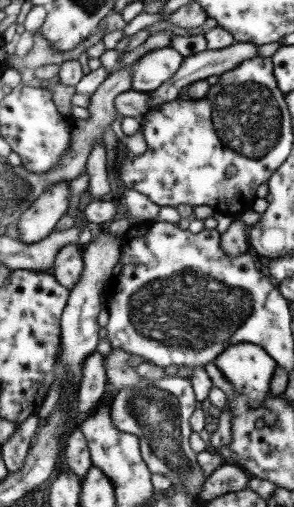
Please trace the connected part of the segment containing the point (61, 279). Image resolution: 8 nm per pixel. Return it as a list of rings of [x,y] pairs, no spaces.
[[[65,244],[55,254],[52,266],[52,276],[65,289],[73,289],[81,277],[82,246],[78,244]]]

